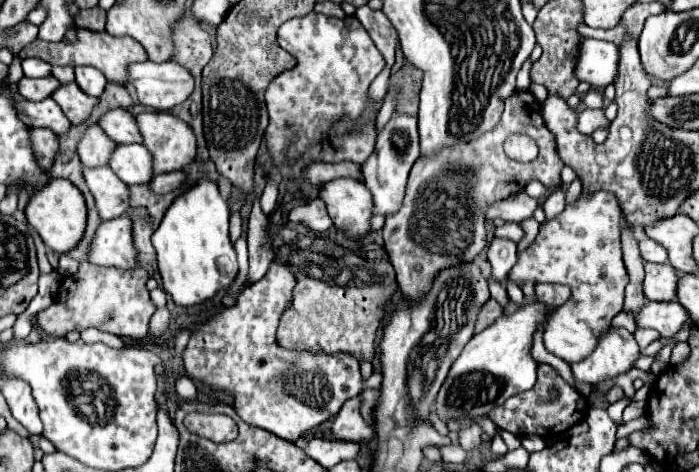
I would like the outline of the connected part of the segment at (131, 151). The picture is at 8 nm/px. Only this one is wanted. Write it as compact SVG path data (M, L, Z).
M118 144L110 156L110 168L124 184L146 184L154 176L150 152L142 144Z

